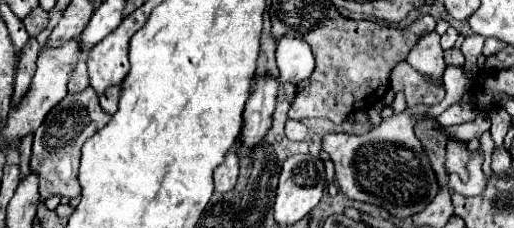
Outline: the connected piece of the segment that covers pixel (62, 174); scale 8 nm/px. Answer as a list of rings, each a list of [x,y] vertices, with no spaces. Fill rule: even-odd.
[[[87,87],[81,93],[67,95],[59,105],[55,105],[37,133],[33,135],[33,155],[31,155],[31,171],[39,177],[39,187],[41,187],[41,197],[47,199],[51,195],[61,195],[61,197],[77,197],[81,195],[81,187],[77,181],[77,169],[79,169],[79,159],[81,159],[81,147],[83,143],[93,137],[103,125],[111,119],[101,105],[99,97],[93,91],[93,87]]]

